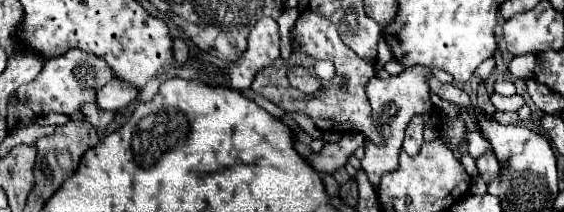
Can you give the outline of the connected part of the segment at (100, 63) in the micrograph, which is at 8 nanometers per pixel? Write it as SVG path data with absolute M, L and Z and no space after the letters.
M71 49L69 53L45 61L39 77L35 77L31 83L21 85L17 89L17 97L27 103L35 113L49 115L49 113L79 113L81 105L85 103L95 103L97 91L105 87L109 81L115 79L113 69L97 55L81 51L81 49Z

